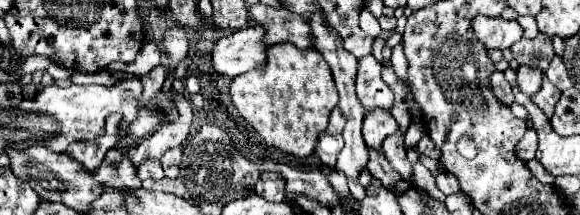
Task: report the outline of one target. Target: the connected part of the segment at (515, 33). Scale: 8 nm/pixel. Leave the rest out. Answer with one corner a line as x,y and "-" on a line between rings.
476,16
472,20
472,30
476,38
486,48
510,48
514,42
522,38
522,28
516,20
504,20
504,18
490,18
490,16

